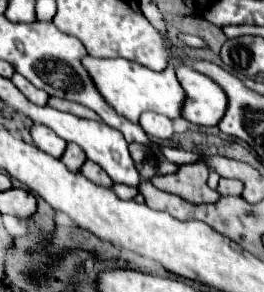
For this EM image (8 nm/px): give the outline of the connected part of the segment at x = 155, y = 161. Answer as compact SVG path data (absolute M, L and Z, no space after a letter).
M152 139L150 145L130 143L130 155L142 181L150 181L156 175L168 175L178 171L176 163L166 161L166 157L160 151L160 143L156 143L156 139Z

